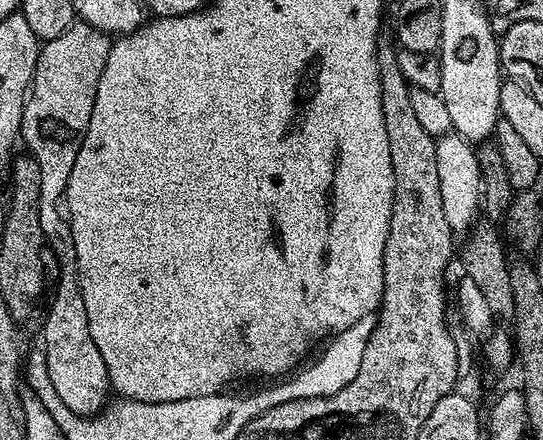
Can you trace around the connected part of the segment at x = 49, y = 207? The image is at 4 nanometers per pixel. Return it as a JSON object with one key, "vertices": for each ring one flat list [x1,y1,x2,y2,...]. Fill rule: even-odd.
{"vertices":[[76,22,67,32,60,34,60,38,52,38,39,47,36,74,26,97,20,137,24,148,26,144,25,151,34,156,40,166,40,226,58,259,58,290,40,328,48,378,52,378,60,402,77,416,98,415,106,407,106,395,111,395,112,389,104,358,100,358,100,350,96,342,92,342,88,310,84,310,84,294,78,281,78,259,70,222,59,208,66,195,72,166,76,166,76,154,80,154,92,118,92,106,96,106,96,90,100,86,100,74,104,74,108,62,111,43,107,33,96,30,91,24]]}

